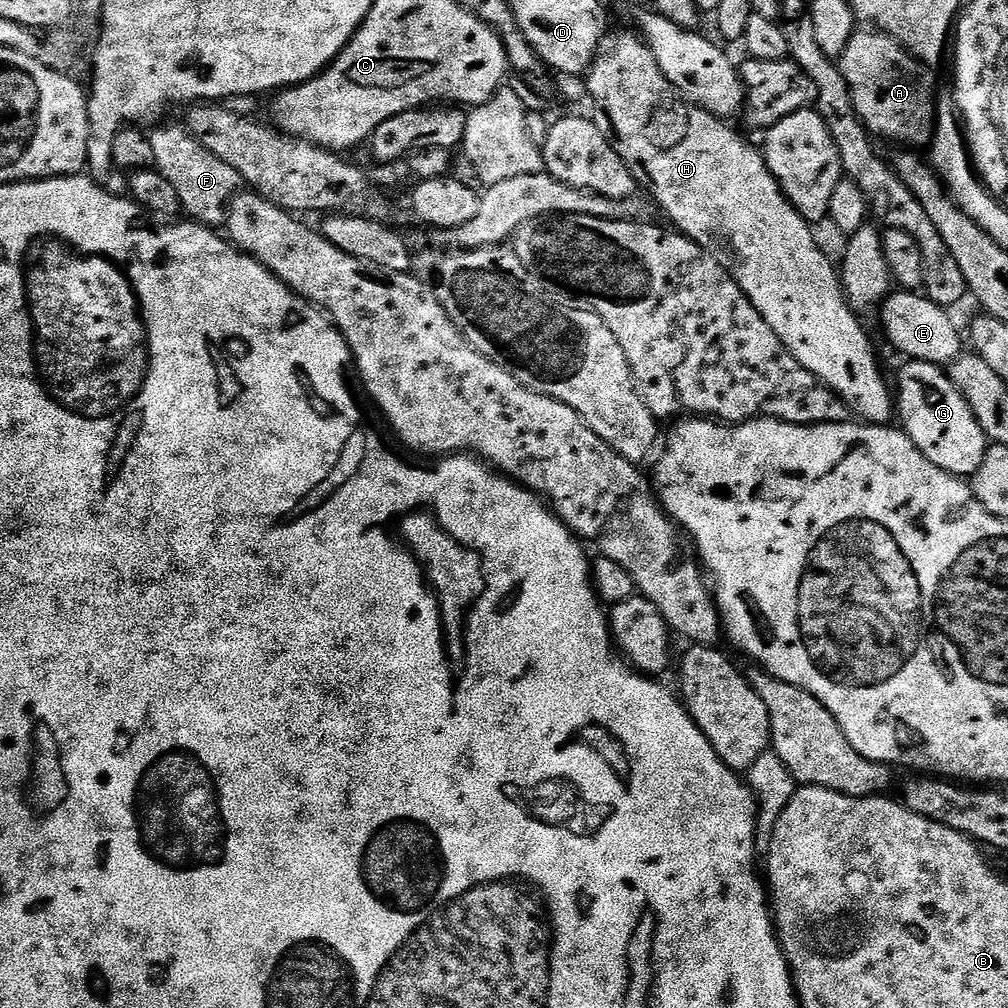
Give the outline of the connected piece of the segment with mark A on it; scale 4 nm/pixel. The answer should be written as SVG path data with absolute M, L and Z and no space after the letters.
M863 30L853 32L850 42L846 46L846 50L838 57L840 73L846 78L846 82L848 83L848 87L852 93L852 105L856 107L856 115L859 116L860 119L864 121L865 125L868 126L873 126L872 124L885 124L885 126L888 127L889 130L892 131L902 143L906 144L904 146L912 146L908 144L927 145L929 141L931 141L934 131L934 117L936 114L938 100L935 95L932 97L932 84L927 80L926 77L924 77L925 69L922 67L920 61L917 60L916 57L908 51L908 49L902 47L902 45L899 44L899 42L896 41L896 39L894 39L892 36L888 36L885 34L885 32L881 32L879 30L864 31L868 32L863 32Z

